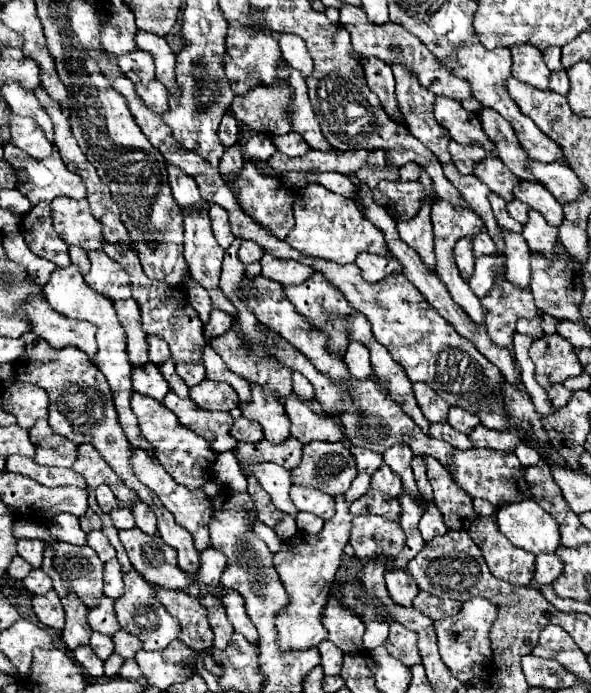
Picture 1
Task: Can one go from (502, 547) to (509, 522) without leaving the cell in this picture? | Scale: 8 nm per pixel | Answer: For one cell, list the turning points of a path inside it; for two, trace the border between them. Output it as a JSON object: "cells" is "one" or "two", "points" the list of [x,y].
{"cells":"two","points":[[495,515],[500,530],[508,537],[508,540],[512,541],[516,548],[522,548],[522,550],[536,555]]}

